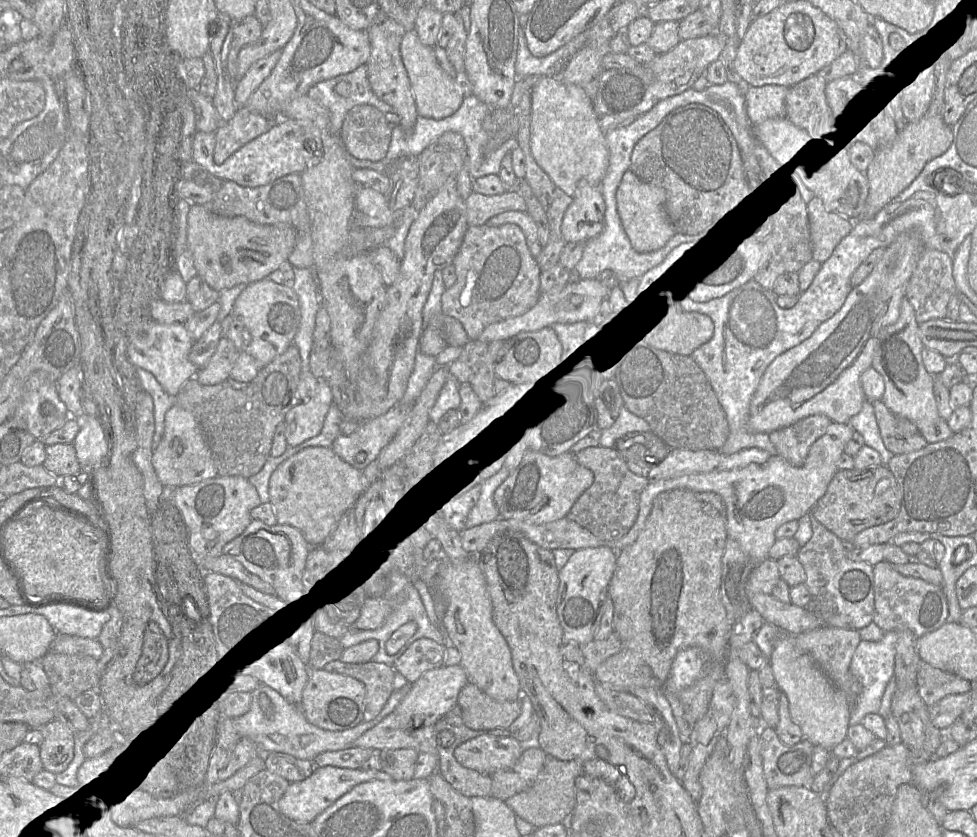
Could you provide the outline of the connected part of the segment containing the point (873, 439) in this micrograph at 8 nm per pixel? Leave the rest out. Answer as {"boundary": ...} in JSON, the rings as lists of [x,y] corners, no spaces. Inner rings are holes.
{"boundary":[[[865,400],[861,411],[854,415],[847,424],[864,438],[867,446],[880,454],[882,464],[886,465],[895,456],[884,446],[871,401]]]}

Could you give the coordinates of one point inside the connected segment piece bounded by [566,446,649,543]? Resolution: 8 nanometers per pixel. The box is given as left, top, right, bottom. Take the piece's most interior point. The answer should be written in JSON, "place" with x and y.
{"place":[608,509]}

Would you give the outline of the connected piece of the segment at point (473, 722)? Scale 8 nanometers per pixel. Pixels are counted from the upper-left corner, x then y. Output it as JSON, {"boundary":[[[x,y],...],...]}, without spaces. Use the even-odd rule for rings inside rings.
{"boundary":[[[468,682],[458,695],[462,720],[473,730],[508,729],[521,711],[520,700],[497,701]]]}

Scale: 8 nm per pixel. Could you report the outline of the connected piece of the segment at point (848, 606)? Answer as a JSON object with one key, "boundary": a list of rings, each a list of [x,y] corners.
{"boundary":[[[809,512],[812,535],[800,546],[796,557],[805,571],[809,591],[808,610],[821,622],[850,630],[859,630],[873,621],[873,566],[849,557],[849,545],[819,523]]]}

